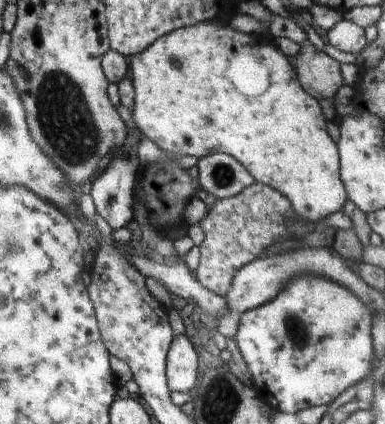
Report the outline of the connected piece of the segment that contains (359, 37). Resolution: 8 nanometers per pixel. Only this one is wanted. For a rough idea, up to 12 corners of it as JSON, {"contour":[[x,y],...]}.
{"contour":[[339,20],[327,32],[329,43],[360,54],[368,45],[364,29]]}

